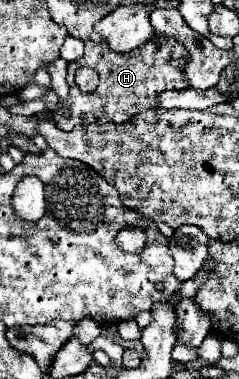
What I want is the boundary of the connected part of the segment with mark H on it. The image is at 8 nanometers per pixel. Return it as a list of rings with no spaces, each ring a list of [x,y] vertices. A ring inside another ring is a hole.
[[[153,35],[145,45],[133,49],[131,53],[115,53],[109,49],[109,45],[103,41],[99,45],[87,41],[85,43],[85,55],[75,61],[69,63],[67,67],[67,81],[69,81],[69,97],[65,99],[65,107],[71,111],[71,117],[65,121],[59,121],[59,111],[63,115],[63,109],[57,107],[51,115],[53,115],[53,123],[57,129],[61,131],[71,131],[75,125],[81,123],[125,123],[131,117],[135,117],[137,113],[145,111],[145,109],[155,109],[157,107],[157,97],[163,91],[169,89],[187,89],[189,81],[183,75],[183,69],[189,61],[189,53],[187,49],[171,39],[171,37],[161,37],[161,35]],[[77,67],[93,67],[101,81],[97,91],[93,93],[83,93],[79,91],[79,87],[73,83],[73,75]]]

